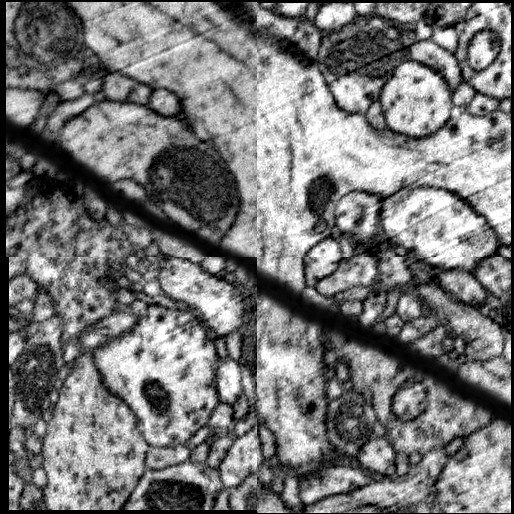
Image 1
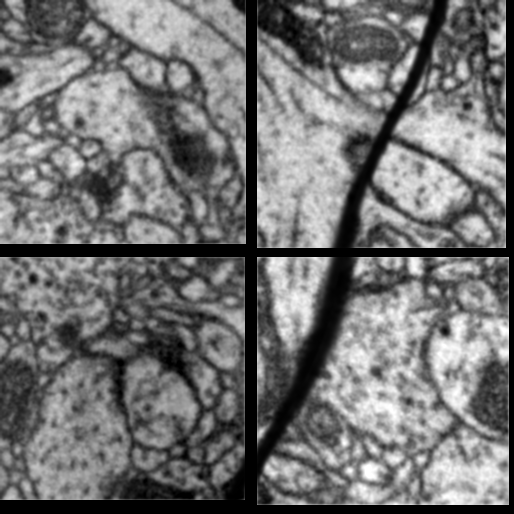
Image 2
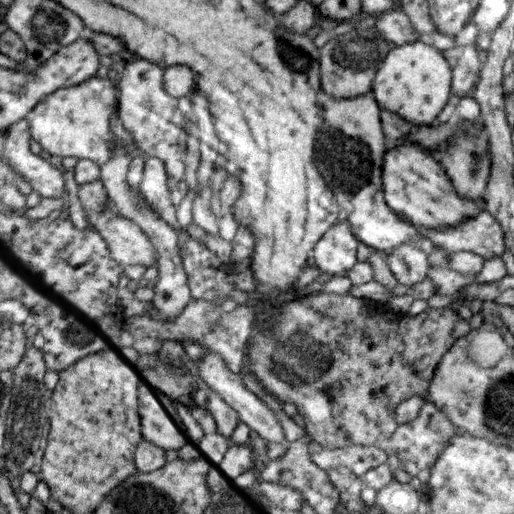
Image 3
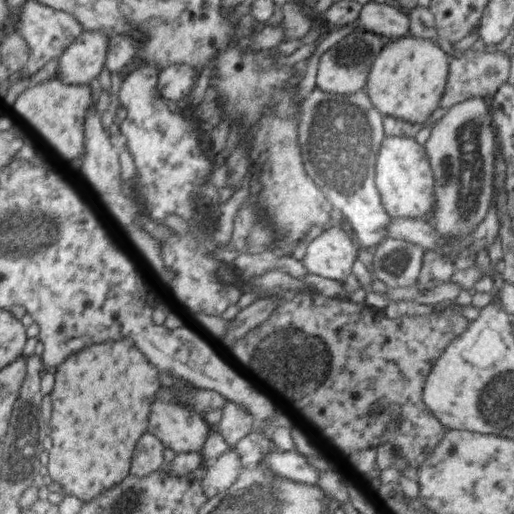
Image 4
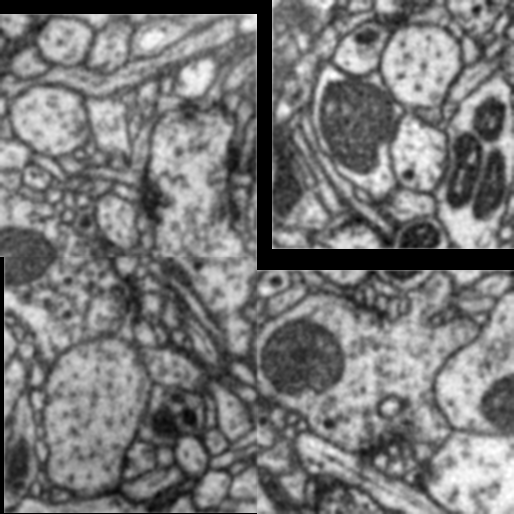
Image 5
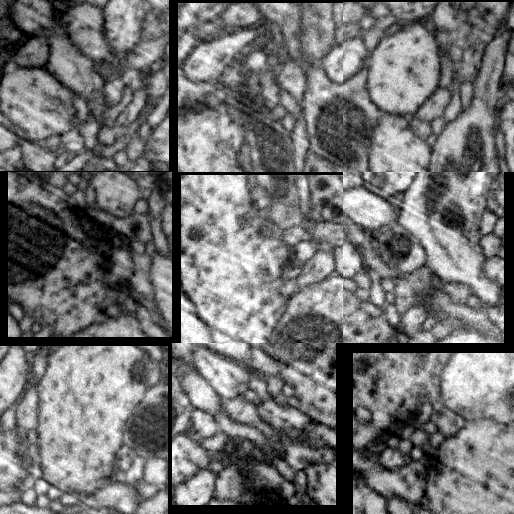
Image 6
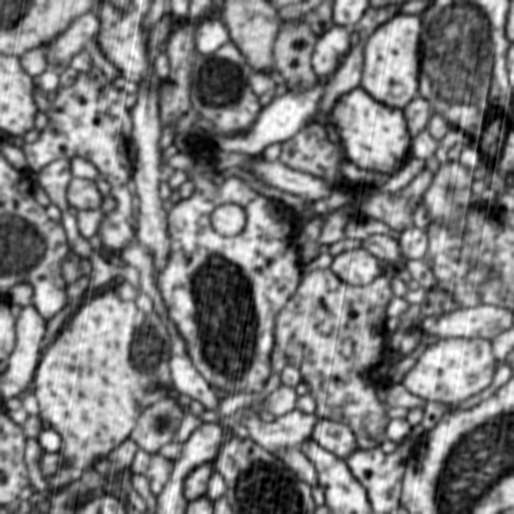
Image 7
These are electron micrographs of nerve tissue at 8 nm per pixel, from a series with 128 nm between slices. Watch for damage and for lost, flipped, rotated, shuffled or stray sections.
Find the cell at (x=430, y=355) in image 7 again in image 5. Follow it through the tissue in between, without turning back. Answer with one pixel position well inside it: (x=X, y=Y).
(x=491, y=385)

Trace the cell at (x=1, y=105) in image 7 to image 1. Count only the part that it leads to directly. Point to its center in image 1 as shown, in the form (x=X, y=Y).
(x=192, y=183)

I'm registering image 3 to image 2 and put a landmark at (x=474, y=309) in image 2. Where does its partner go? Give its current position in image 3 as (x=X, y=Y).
(x=494, y=330)

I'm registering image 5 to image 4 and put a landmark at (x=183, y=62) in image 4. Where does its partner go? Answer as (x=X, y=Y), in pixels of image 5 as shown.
(x=192, y=66)

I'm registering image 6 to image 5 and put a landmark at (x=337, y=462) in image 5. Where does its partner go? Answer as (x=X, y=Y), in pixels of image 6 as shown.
(x=330, y=440)

